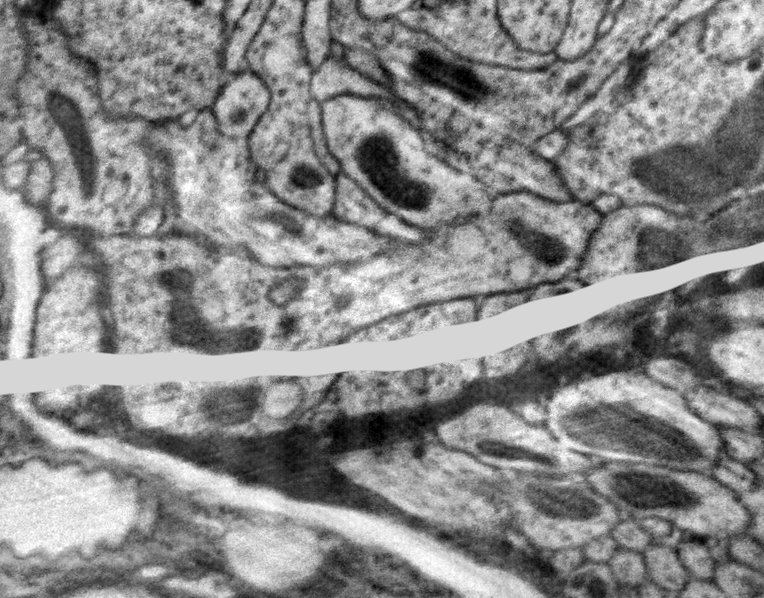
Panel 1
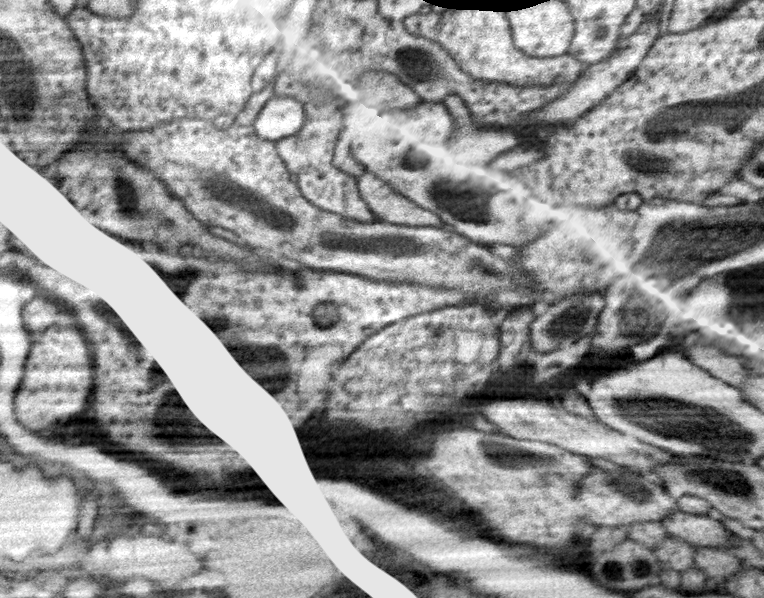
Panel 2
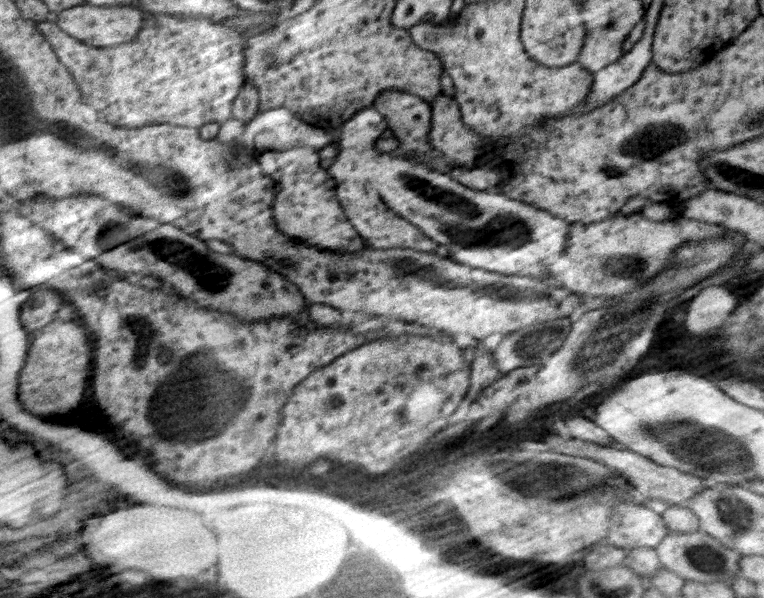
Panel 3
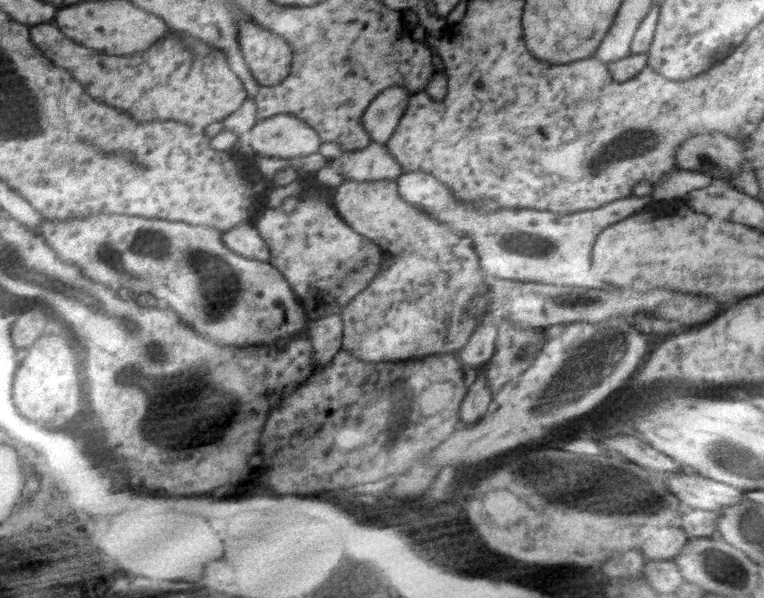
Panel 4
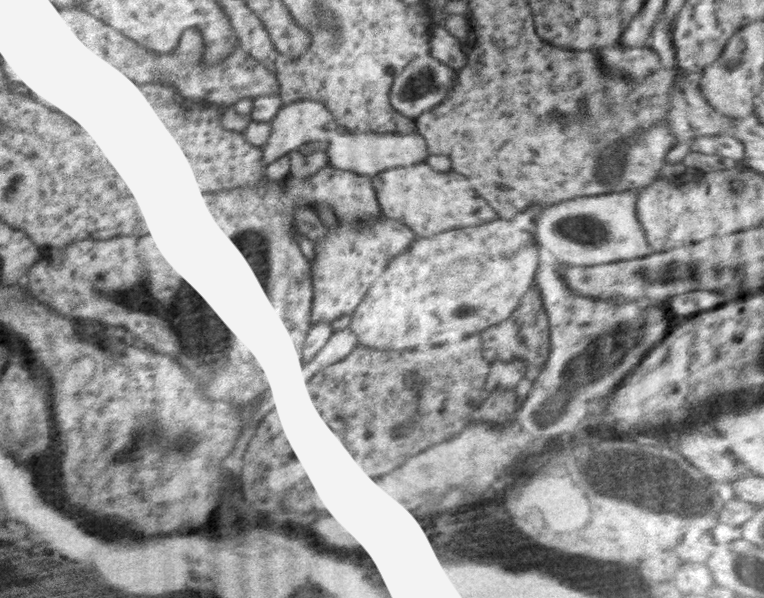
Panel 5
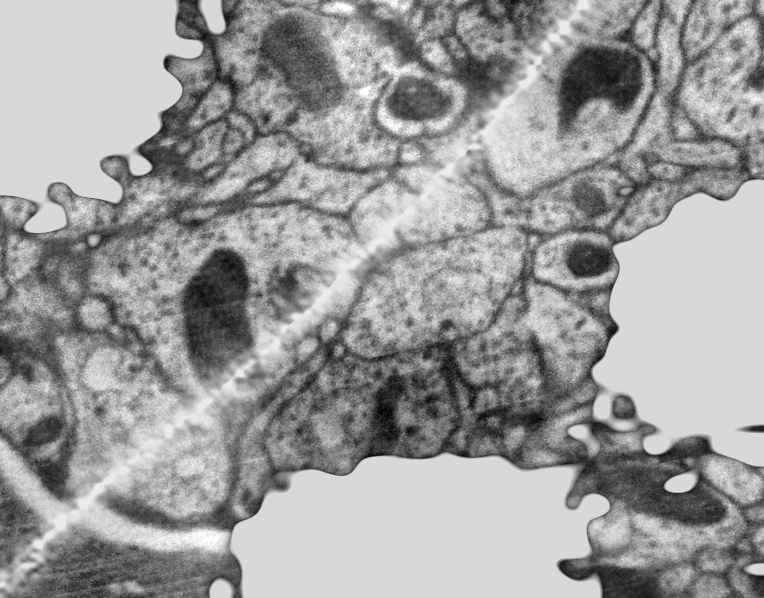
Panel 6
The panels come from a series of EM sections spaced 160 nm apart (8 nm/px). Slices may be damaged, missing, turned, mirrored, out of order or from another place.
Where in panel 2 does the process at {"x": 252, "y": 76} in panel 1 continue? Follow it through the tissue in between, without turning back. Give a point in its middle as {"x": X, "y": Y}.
{"x": 282, "y": 117}

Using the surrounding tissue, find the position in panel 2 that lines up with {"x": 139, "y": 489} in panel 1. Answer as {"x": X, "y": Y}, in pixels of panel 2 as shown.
{"x": 124, "y": 496}

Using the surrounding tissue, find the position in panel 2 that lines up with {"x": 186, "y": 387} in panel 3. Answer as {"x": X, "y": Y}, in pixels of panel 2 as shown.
{"x": 173, "y": 411}

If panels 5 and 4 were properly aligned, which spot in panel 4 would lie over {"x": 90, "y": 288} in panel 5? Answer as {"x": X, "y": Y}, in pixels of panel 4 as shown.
{"x": 113, "y": 270}

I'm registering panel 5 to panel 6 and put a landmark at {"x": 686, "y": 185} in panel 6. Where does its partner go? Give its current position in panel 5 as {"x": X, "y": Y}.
{"x": 710, "y": 168}

